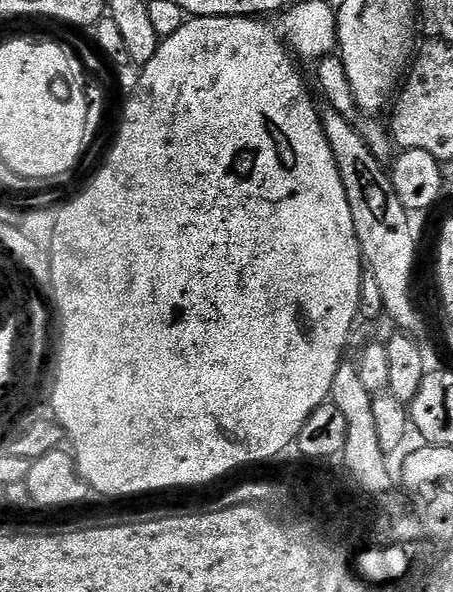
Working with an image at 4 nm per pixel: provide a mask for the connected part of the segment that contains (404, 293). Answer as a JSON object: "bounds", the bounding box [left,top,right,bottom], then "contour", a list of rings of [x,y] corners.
{"bounds":[321,109,419,332],"contour":[[[330,109],[324,110],[321,118],[329,149],[333,149],[333,161],[337,161],[337,173],[341,173],[345,197],[349,197],[353,229],[357,233],[366,270],[377,277],[377,286],[381,288],[386,318],[391,318],[399,326],[396,328],[400,332],[414,332],[414,327],[419,323],[419,315],[411,300],[411,278],[415,275],[415,231],[411,228],[412,216],[407,207],[401,205],[391,184],[388,168],[371,152],[354,124],[341,117],[341,113]]]}

